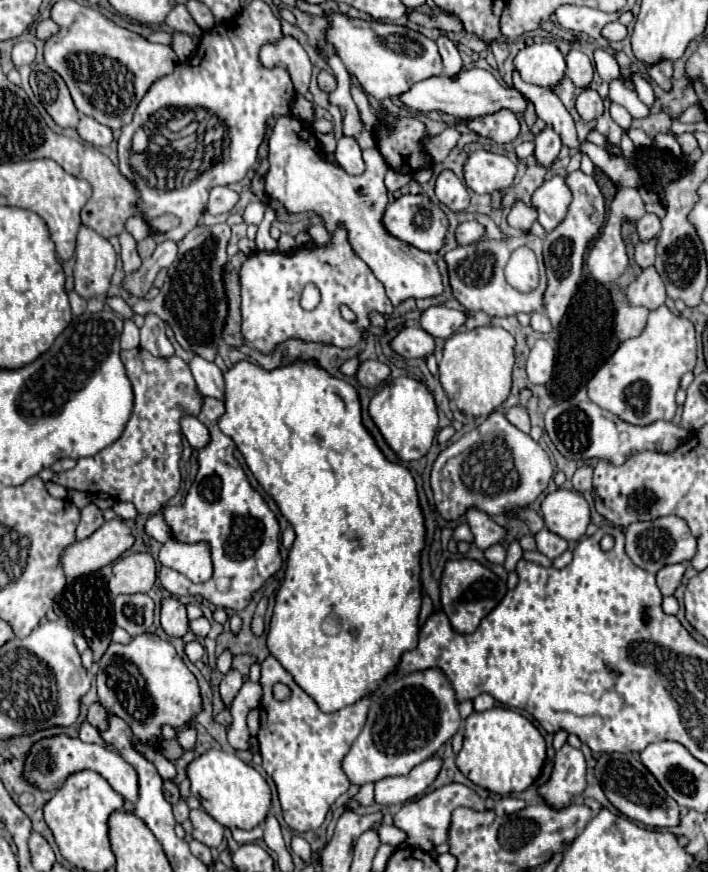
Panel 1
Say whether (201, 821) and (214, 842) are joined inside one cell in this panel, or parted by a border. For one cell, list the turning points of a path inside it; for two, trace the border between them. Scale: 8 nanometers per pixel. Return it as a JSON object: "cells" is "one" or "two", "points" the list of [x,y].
{"cells":"one","points":[[215,837]]}

